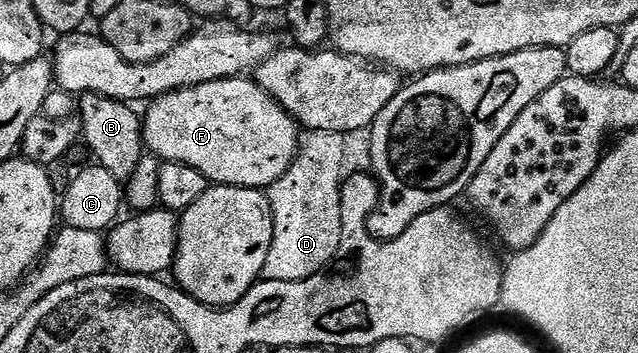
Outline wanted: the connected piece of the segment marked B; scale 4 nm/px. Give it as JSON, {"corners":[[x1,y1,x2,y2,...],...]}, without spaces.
{"corners":[[84,95,77,103,77,118,83,125,82,142,87,142,89,150,95,154,94,162,100,167,109,169,109,173,113,173,113,177,117,177,120,181,126,181,133,173,133,169,137,169,137,161,141,161,141,157,145,154,145,144,143,141,143,124,141,115,134,111,131,103,118,103,116,99,109,97,101,97,100,95]]}

